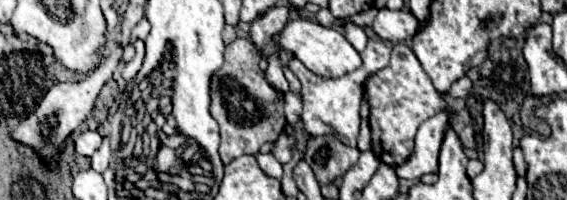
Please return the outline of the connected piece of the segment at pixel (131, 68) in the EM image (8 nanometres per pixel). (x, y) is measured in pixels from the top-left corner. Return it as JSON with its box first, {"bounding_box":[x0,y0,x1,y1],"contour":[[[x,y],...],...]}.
{"bounding_box":[121,40,145,82],"contour":[[[137,40],[135,42],[135,58],[131,60],[131,62],[127,62],[125,66],[123,66],[123,72],[121,72],[121,76],[129,82],[129,80],[133,80],[133,76],[139,72],[139,68],[141,68],[141,64],[143,64],[143,56],[145,56],[145,44],[141,42],[141,40]]]}

